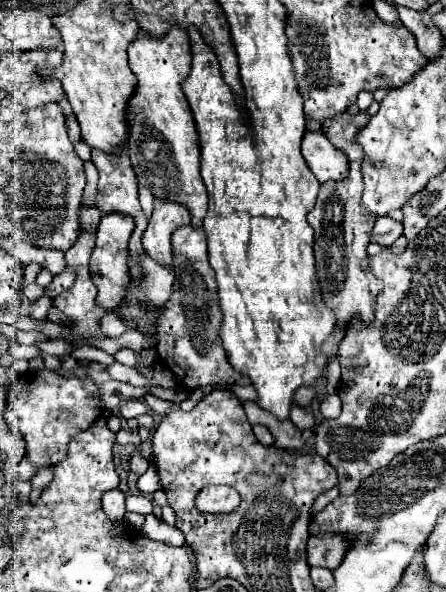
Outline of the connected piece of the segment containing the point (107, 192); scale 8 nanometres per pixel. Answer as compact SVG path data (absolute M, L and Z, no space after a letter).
M92 150L92 162L100 174L100 180L98 180L98 196L96 196L96 206L100 208L102 214L110 214L110 212L122 212L122 214L130 214L136 222L136 238L130 238L130 274L132 278L140 278L140 268L136 264L136 258L140 252L144 252L142 244L140 244L140 238L142 238L142 232L146 230L146 224L148 224L148 218L144 216L142 208L140 208L140 202L138 202L138 180L136 180L136 174L130 166L130 160L128 156L124 156L120 150L118 154L106 154L106 152L100 152L100 150Z

